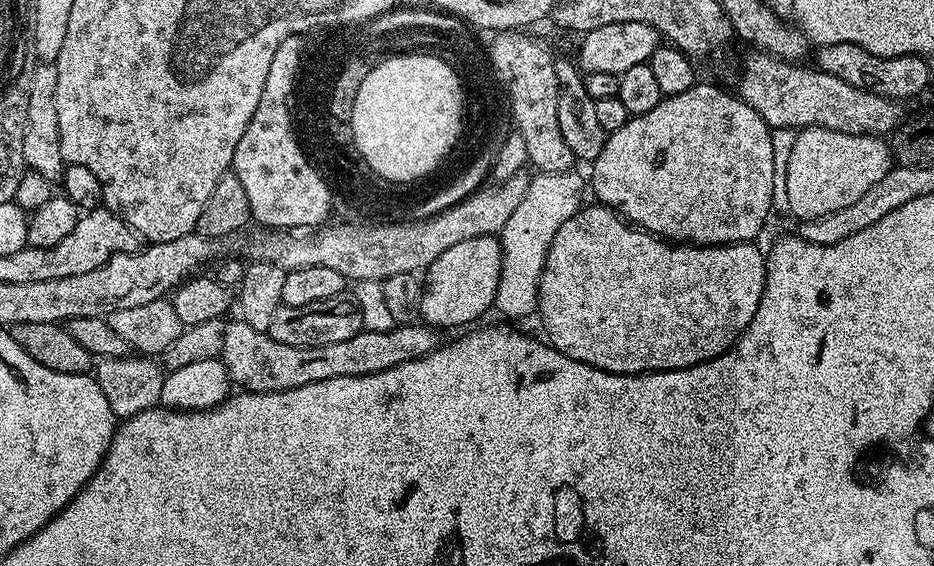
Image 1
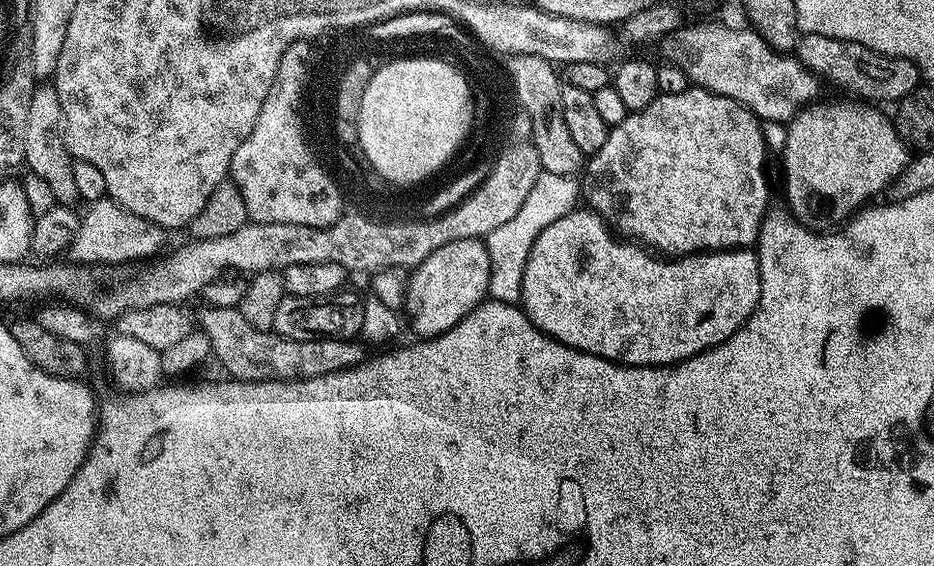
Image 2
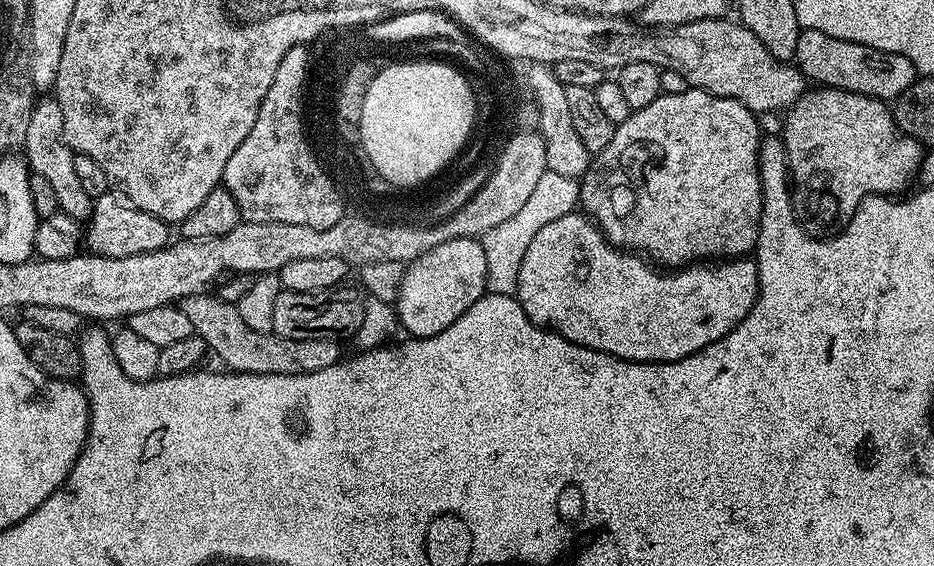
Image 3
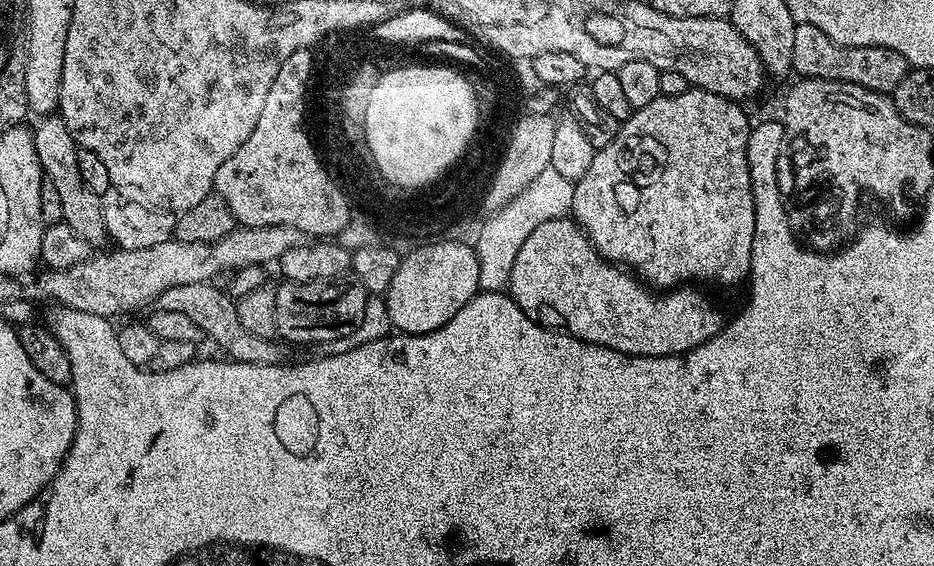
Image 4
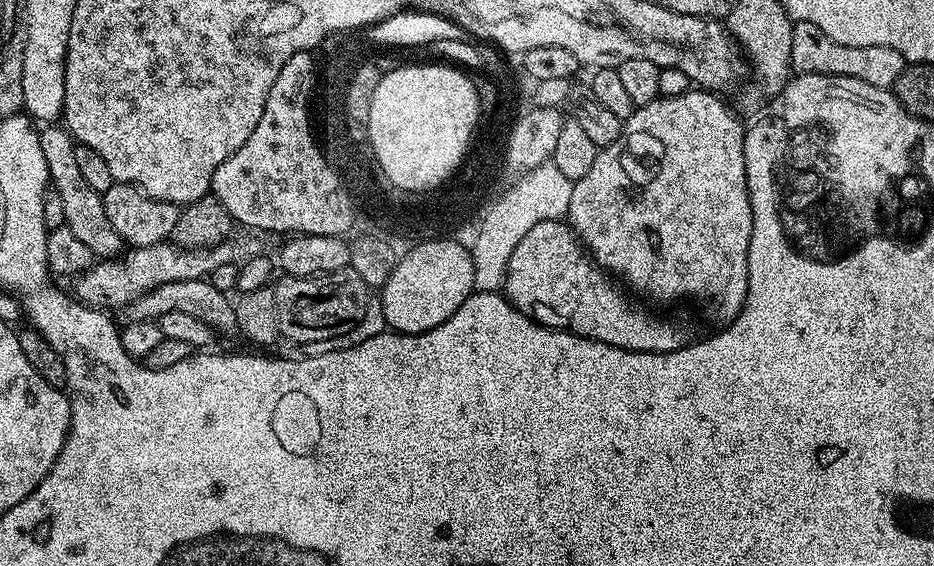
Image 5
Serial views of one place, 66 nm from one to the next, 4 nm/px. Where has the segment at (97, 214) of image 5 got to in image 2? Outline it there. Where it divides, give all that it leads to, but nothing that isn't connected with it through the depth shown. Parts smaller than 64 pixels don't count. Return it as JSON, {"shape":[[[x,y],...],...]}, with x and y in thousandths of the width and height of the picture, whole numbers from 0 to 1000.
{"shape":[[[40,147],[36,173],[32,173],[32,196],[28,207],[28,251],[26,253],[26,290],[29,302],[41,307],[54,322],[54,337],[62,360],[80,362],[84,334],[79,330],[78,279],[69,249],[69,203],[66,180],[62,180],[62,159],[59,147]]]}

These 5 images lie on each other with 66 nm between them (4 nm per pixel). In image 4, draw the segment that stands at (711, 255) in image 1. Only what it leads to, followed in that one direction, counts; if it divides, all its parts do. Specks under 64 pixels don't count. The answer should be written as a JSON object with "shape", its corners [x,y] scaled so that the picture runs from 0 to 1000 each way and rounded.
{"shape":[[[612,385],[586,389],[559,428],[543,521],[582,580],[676,629],[726,629],[769,590],[777,558],[745,505],[725,505],[701,530],[676,479],[647,458]]]}

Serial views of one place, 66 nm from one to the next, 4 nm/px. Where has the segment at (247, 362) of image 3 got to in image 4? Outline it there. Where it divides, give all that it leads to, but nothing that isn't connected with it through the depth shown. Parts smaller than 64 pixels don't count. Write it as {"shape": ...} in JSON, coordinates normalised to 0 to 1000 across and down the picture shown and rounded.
{"shape":[[[203,498],[200,505],[182,505],[182,512],[173,512],[173,519],[166,535],[167,544],[182,548],[197,557],[214,580],[219,595],[224,594],[236,615],[241,615],[243,627],[249,636],[268,640],[269,643],[301,641],[300,615],[294,599],[286,601],[268,590],[263,576],[259,576],[259,562],[255,562],[253,530],[241,511],[230,509],[226,498]]]}

